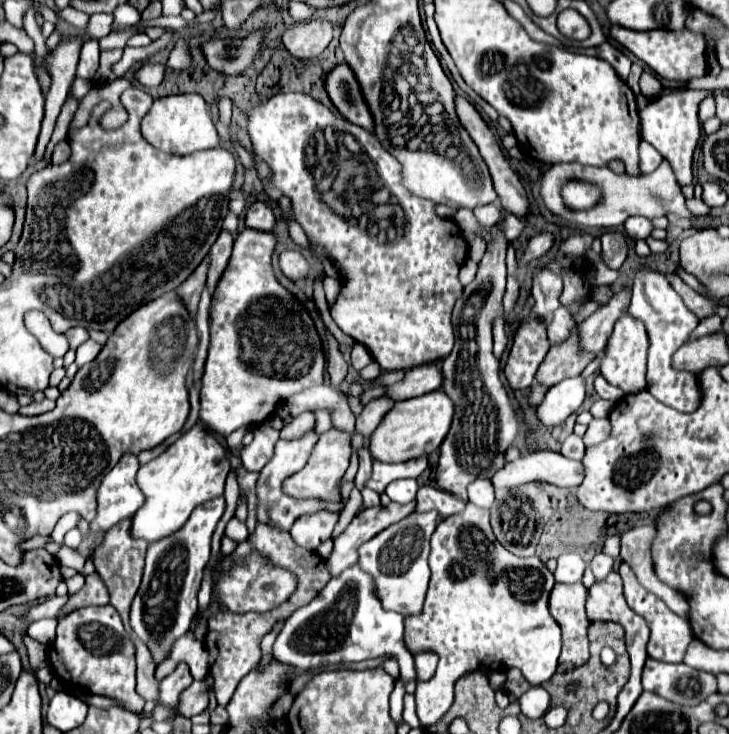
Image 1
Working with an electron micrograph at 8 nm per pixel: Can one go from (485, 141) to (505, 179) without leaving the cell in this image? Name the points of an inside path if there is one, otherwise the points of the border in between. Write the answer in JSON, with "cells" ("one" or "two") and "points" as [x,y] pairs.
{"cells":"one","points":[[491,162]]}

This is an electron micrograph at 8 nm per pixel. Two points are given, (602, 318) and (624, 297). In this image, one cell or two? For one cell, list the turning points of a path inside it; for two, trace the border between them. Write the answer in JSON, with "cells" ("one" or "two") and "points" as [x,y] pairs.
{"cells":"one","points":[[613,309]]}

